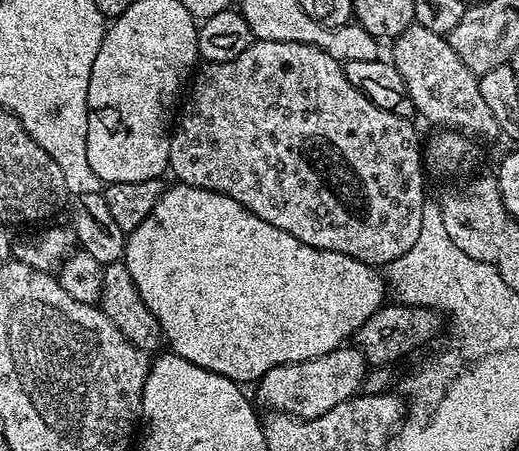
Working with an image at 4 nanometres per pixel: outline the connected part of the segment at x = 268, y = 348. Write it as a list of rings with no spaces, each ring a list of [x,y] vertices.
[[[178,182],[172,185],[172,188],[171,185],[164,187],[161,198],[153,206],[151,215],[126,237],[122,263],[126,264],[129,278],[137,286],[137,294],[141,294],[141,302],[149,306],[149,310],[161,324],[166,343],[176,356],[236,382],[244,382],[243,380],[255,382],[260,376],[273,370],[273,366],[281,366],[289,362],[305,362],[335,351],[344,342],[350,341],[363,323],[376,310],[383,307],[385,280],[380,273],[379,276],[375,273],[378,271],[372,265],[361,262],[357,258],[349,258],[345,254],[337,254],[333,250],[317,250],[313,246],[305,246],[305,242],[297,242],[293,234],[285,234],[285,230],[277,230],[277,226],[269,226],[269,222],[257,218],[257,214],[241,206],[241,202],[233,202],[233,198],[225,194]]]

